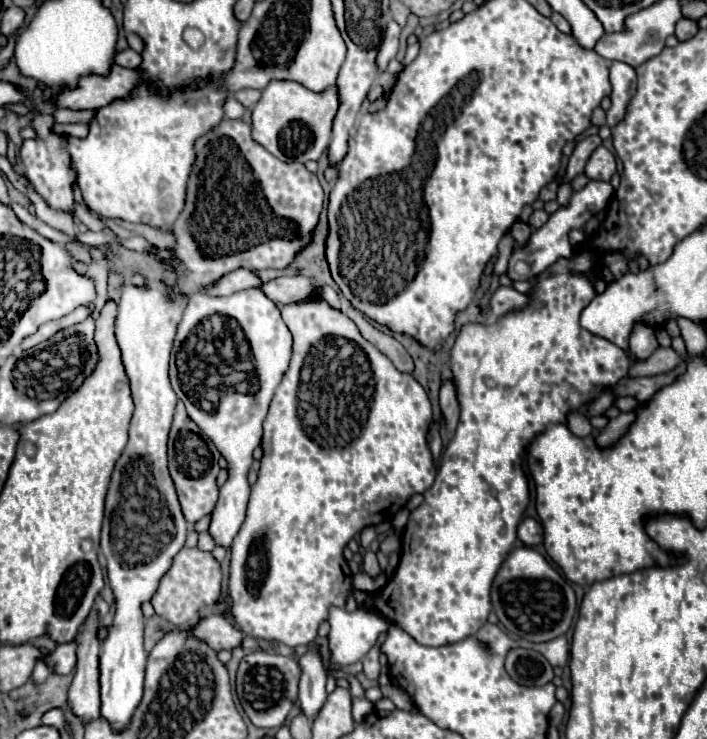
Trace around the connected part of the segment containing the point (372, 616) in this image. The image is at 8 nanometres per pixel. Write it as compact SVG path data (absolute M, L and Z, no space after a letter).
M342 607L328 609L330 621L330 661L336 665L352 665L360 661L376 643L378 635L390 627L390 621L374 609L360 607L358 611L344 611Z

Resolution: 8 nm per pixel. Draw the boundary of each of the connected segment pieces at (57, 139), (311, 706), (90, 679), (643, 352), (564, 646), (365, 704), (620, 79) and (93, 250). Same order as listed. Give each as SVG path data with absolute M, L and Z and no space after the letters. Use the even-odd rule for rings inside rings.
M38 113L32 119L32 127L36 131L36 139L24 139L20 147L20 161L24 165L24 177L32 183L34 191L48 203L48 207L56 211L74 213L74 185L76 185L76 169L72 165L72 157L68 153L68 143L64 133L54 131L54 115Z
M310 647L300 657L300 705L310 719L322 709L326 701L326 667L320 655L320 647Z
M92 611L76 635L76 675L70 685L70 707L72 711L84 719L84 723L92 721L92 717L100 715L100 639L98 639L100 617L98 611Z
M636 323L632 327L630 333L630 357L634 361L638 359L646 359L652 355L652 351L656 349L656 337L654 337L654 329L646 323Z
M556 637L556 641L540 643L538 651L552 663L552 665L566 665L568 661L568 641L566 637Z
M354 699L354 703L352 703L352 715L354 715L354 721L356 723L360 723L370 711L374 709L374 705L368 701L368 699Z
M612 61L610 65L610 83L612 83L612 107L606 115L606 125L614 127L622 117L628 101L636 93L636 71L632 65L622 61Z
M84 245L84 247L92 255L92 265L88 267L88 277L96 285L96 303L102 305L108 299L108 273L110 273L108 257L102 251L102 247L90 247L90 245Z

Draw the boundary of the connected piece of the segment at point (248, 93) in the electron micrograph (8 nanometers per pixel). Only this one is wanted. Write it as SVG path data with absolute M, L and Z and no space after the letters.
M240 89L234 93L234 97L244 105L244 107L254 107L256 101L260 99L260 91L258 89Z

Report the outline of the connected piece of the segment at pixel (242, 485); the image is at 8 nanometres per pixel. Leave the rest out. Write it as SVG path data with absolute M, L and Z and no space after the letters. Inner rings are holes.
M252 287L228 297L212 297L206 293L194 293L188 297L174 339L170 381L176 395L184 401L192 421L196 421L196 425L214 441L230 467L228 481L220 487L220 497L210 523L210 533L218 545L230 547L240 525L244 523L244 513L250 497L248 471L252 467L252 453L262 441L262 423L266 419L274 391L288 369L290 355L292 335L280 317L278 305L268 299L260 287Z

